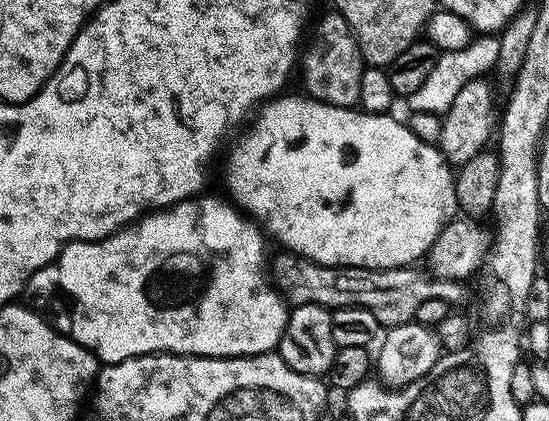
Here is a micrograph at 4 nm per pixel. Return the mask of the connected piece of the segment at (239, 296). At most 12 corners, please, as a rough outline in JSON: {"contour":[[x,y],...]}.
{"contour":[[210,193],[23,295],[102,364],[267,355],[264,230]]}

